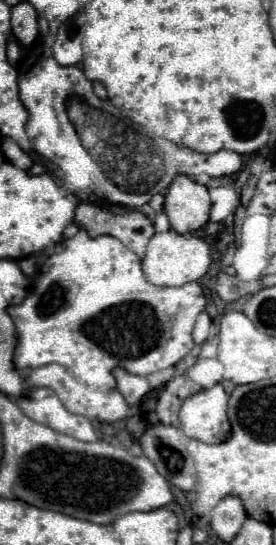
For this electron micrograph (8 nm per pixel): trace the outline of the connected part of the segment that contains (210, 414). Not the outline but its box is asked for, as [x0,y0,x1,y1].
[180,384,230,444]

